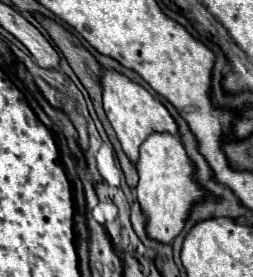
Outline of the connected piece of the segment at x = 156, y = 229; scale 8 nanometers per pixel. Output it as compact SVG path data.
M153 132L143 140L135 168L139 174L135 190L137 200L141 198L143 212L147 214L147 234L153 240L169 244L183 230L189 208L203 196L203 190L193 180L193 164L185 154L179 136L169 132Z

